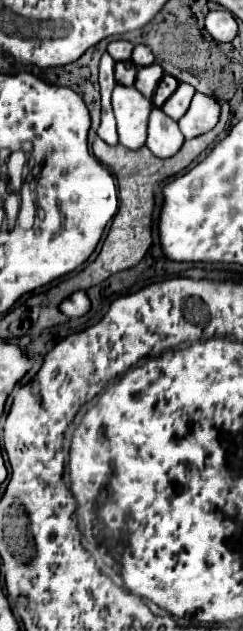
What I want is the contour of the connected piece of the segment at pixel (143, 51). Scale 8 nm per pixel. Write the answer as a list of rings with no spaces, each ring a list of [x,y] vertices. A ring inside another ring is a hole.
[[[136,45],[132,51],[132,61],[136,65],[152,65],[154,63],[154,53],[150,51],[148,45]]]

